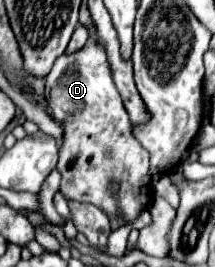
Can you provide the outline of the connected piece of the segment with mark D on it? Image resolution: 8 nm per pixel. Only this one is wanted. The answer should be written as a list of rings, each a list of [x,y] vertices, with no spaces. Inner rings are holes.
[[[91,38],[81,50],[59,56],[45,78],[45,100],[49,104],[53,118],[63,128],[63,142],[59,146],[59,162],[57,162],[57,172],[61,174],[61,194],[67,200],[91,202],[103,208],[103,212],[107,214],[123,212],[127,216],[127,222],[133,222],[137,214],[145,206],[149,206],[153,196],[151,176],[147,176],[149,152],[131,134],[131,120],[123,108],[123,102],[119,100],[119,92],[115,88],[111,66],[107,62],[107,52],[103,44]],[[111,180],[117,180],[121,186],[117,196],[111,196],[111,192],[107,192],[107,184]]]

